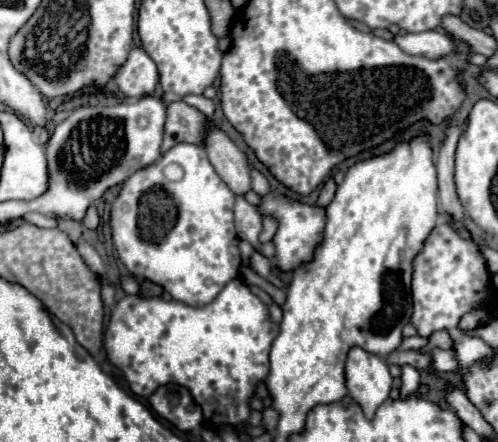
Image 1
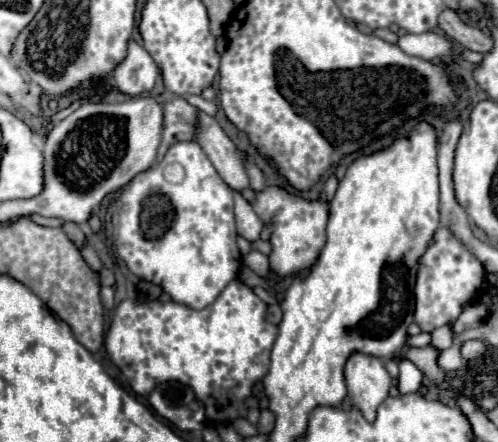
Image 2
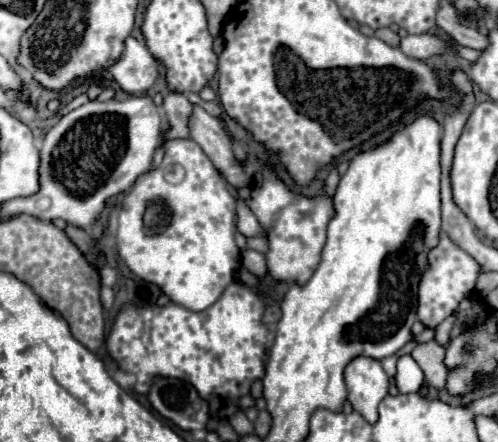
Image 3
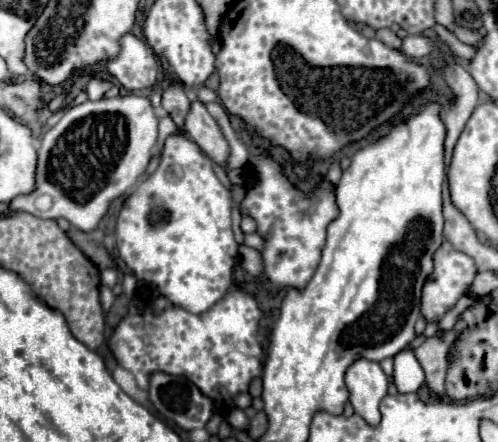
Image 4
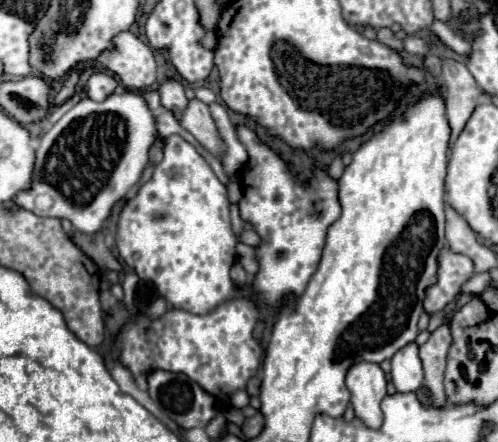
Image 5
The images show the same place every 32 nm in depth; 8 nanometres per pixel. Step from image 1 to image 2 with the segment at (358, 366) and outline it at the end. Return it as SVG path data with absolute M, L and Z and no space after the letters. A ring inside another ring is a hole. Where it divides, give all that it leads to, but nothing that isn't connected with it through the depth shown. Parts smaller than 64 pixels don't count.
M354 352L346 362L344 376L348 398L358 410L362 410L364 418L372 422L376 418L376 408L388 398L388 390L392 384L384 360L378 356Z

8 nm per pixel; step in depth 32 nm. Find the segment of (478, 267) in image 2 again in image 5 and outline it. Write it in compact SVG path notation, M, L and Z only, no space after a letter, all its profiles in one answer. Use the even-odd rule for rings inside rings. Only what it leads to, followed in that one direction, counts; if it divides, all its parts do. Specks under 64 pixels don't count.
M444 246L440 252L440 268L438 280L428 288L428 296L424 296L424 310L434 316L446 308L446 304L454 302L460 294L460 288L474 276L474 262L468 256L456 254L450 246Z

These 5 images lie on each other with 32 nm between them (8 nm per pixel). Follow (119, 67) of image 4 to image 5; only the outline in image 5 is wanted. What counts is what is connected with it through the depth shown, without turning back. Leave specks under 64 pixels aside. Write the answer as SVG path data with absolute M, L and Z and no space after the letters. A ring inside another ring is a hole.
M122 32L114 38L116 50L100 54L98 62L110 70L126 88L142 90L156 82L156 60L152 48L132 32Z

